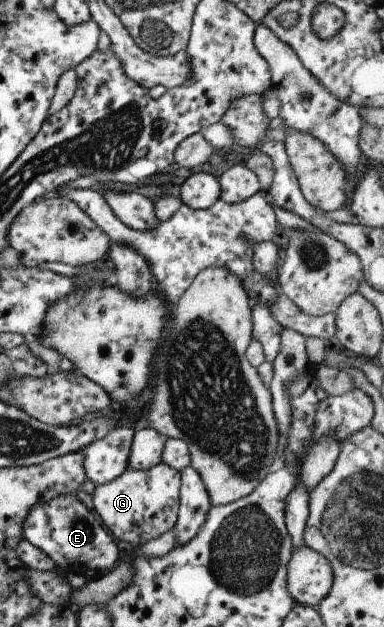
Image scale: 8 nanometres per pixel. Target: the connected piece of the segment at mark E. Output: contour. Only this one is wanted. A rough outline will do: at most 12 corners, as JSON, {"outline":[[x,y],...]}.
{"outline":[[76,494],[31,509],[23,538],[89,581],[116,567],[110,532]]}

